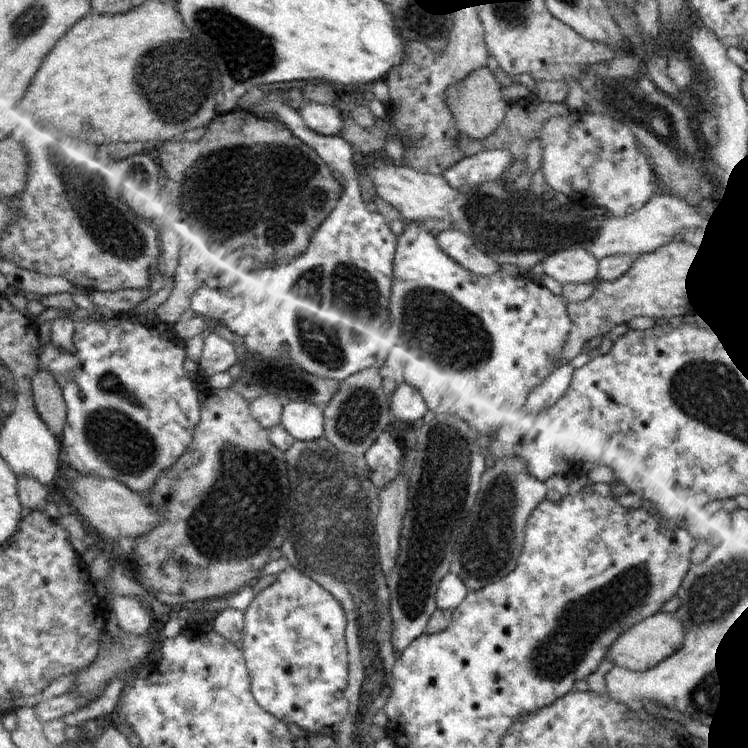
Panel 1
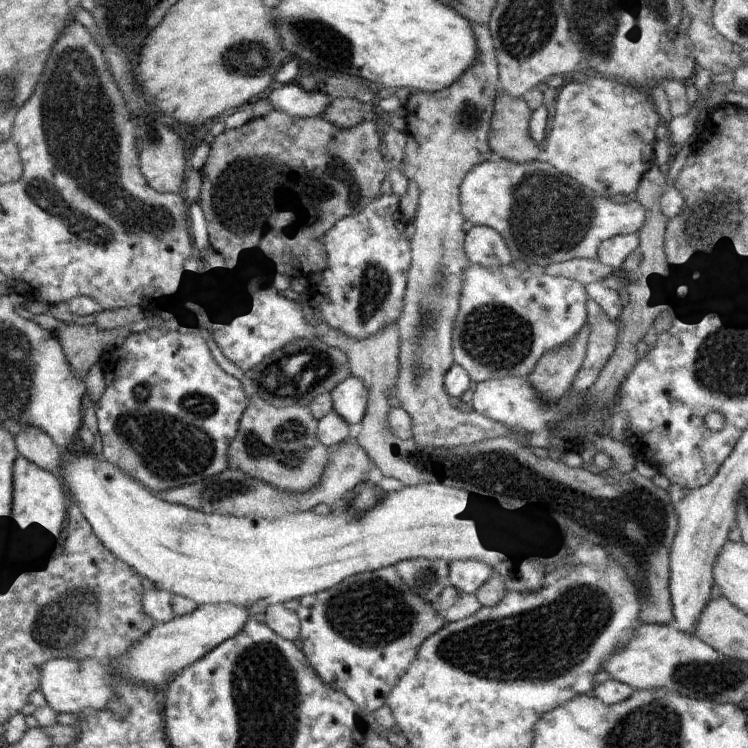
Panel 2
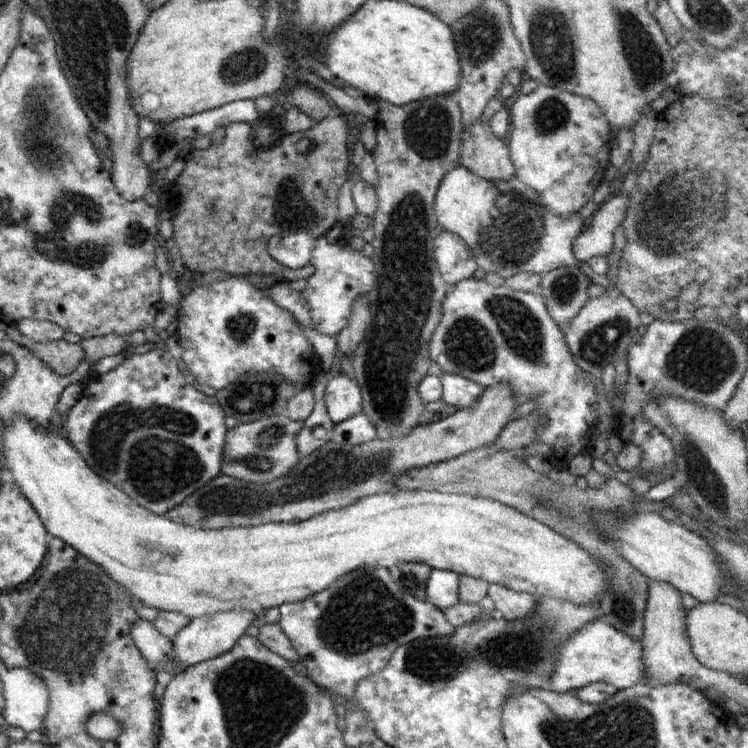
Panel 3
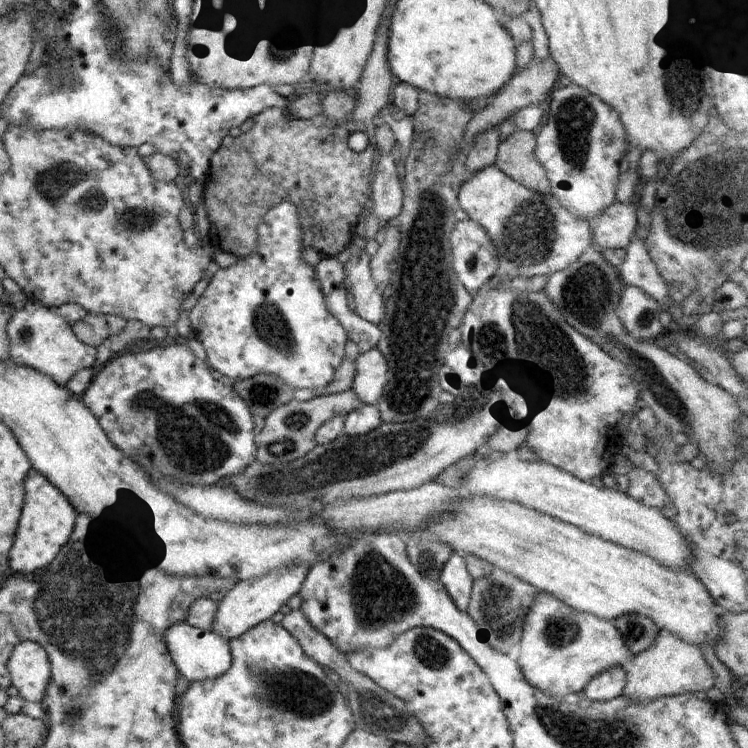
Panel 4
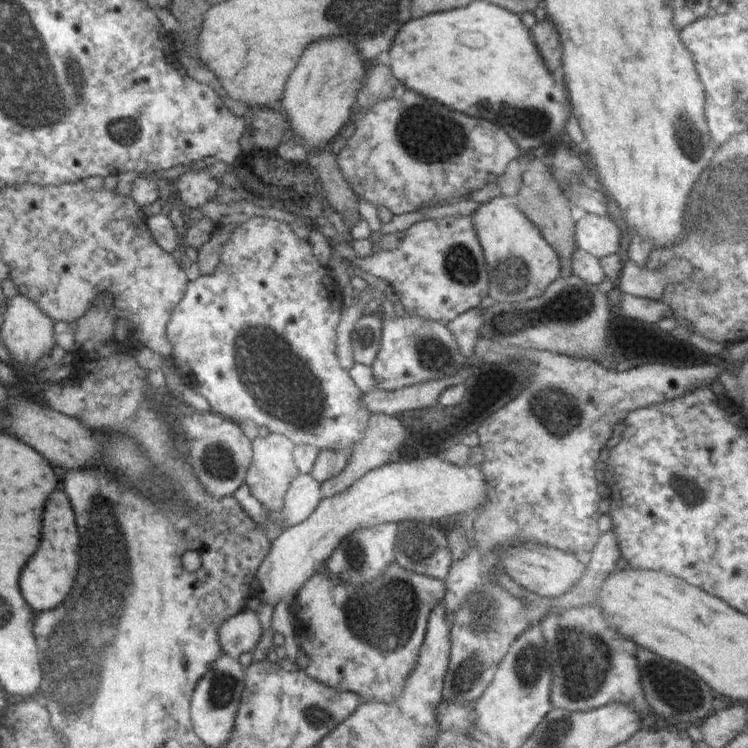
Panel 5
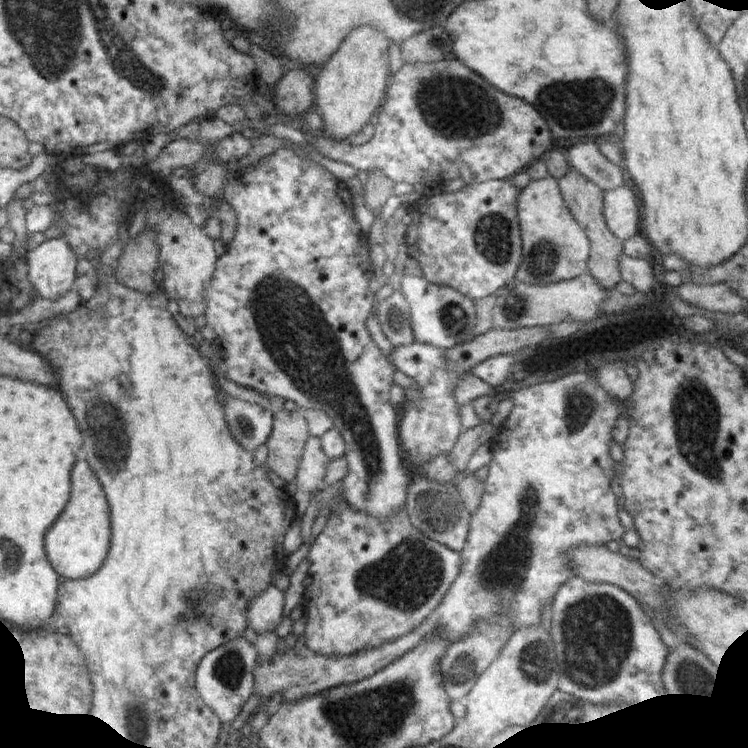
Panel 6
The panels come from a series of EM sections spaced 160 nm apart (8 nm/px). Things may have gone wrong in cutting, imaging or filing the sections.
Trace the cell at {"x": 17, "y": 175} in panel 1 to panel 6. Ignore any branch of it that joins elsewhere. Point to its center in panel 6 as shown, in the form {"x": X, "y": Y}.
{"x": 7, "y": 143}

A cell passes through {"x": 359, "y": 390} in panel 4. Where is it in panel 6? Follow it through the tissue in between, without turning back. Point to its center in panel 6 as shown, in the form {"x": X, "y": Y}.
{"x": 441, "y": 317}

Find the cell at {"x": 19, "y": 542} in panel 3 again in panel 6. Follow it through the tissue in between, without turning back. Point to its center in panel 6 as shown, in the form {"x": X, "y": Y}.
{"x": 78, "y": 544}

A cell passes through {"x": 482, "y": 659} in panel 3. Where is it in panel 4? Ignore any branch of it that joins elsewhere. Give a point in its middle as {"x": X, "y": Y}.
{"x": 445, "y": 689}

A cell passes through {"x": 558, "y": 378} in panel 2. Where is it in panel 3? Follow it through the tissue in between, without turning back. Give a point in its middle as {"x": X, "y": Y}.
{"x": 334, "y": 477}

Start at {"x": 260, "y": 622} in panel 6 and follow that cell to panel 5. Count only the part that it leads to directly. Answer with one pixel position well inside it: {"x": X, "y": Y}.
{"x": 240, "y": 634}

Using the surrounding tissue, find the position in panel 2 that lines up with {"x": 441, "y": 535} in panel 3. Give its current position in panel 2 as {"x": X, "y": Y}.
{"x": 461, "y": 527}

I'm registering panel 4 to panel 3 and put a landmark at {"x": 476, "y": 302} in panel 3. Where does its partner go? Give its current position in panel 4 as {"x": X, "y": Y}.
{"x": 503, "y": 295}

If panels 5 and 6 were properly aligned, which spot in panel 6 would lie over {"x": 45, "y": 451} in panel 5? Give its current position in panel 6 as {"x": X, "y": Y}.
{"x": 70, "y": 408}

